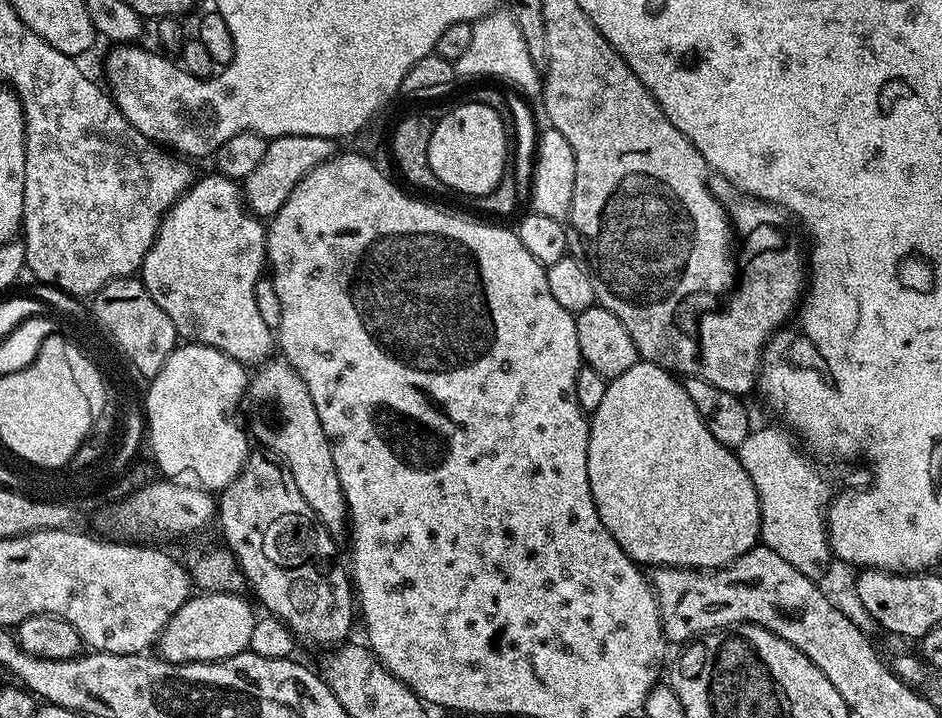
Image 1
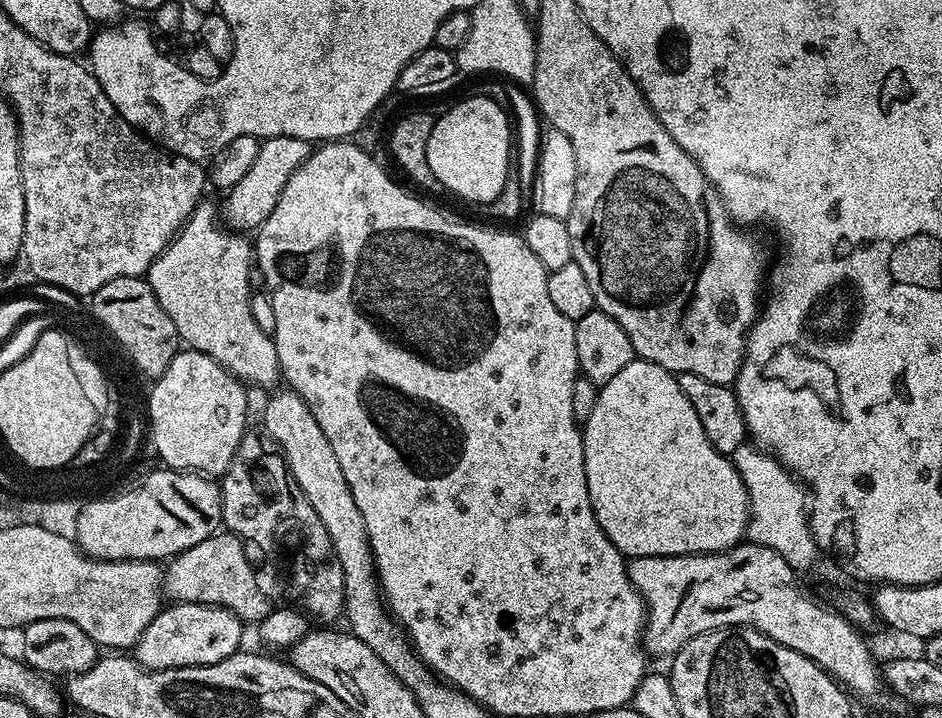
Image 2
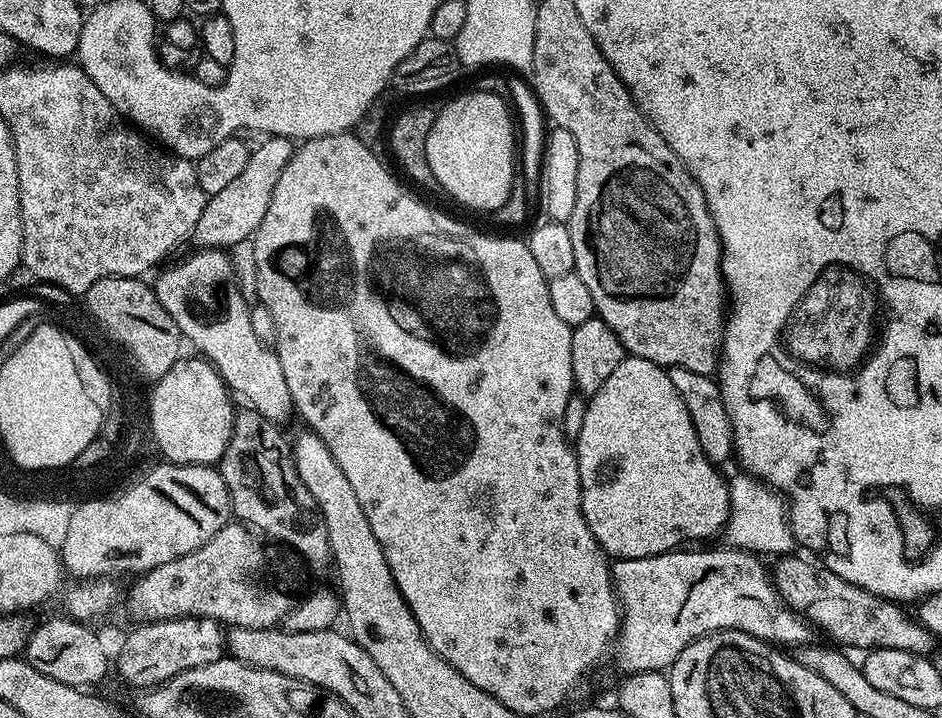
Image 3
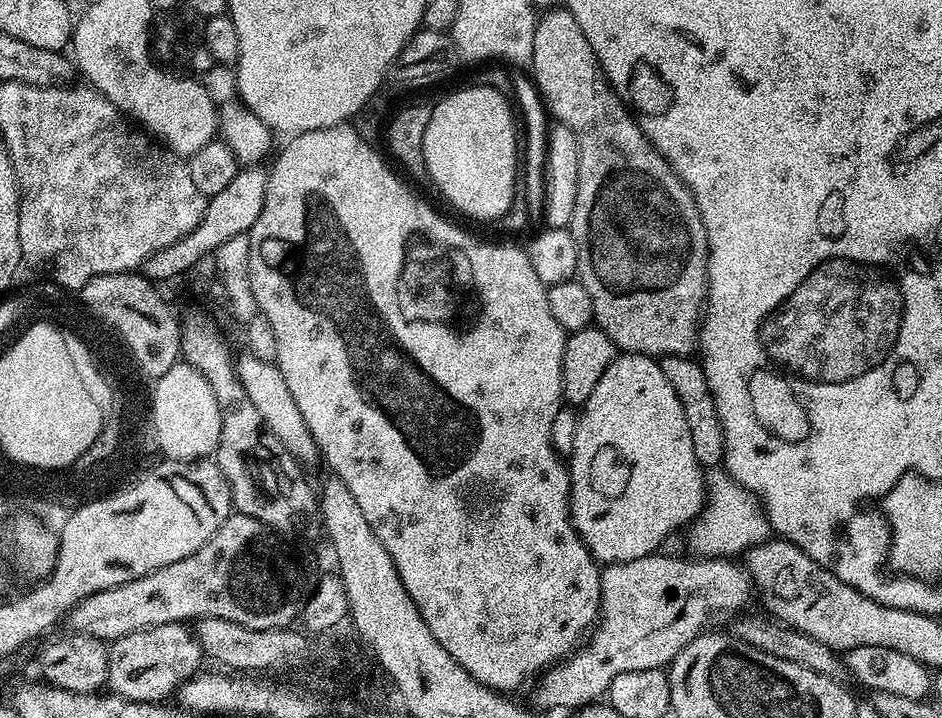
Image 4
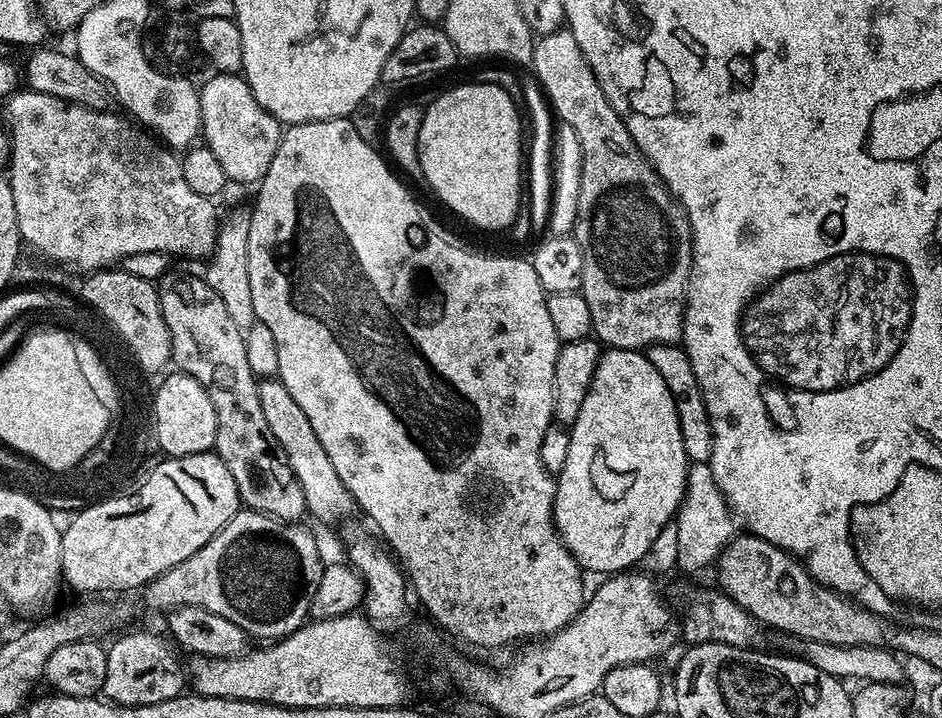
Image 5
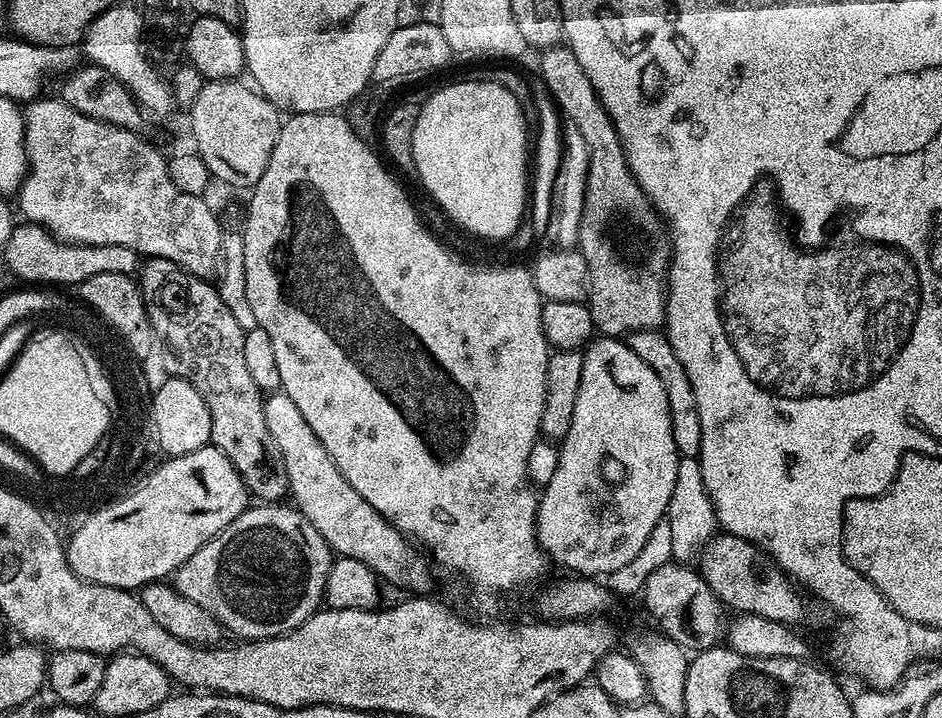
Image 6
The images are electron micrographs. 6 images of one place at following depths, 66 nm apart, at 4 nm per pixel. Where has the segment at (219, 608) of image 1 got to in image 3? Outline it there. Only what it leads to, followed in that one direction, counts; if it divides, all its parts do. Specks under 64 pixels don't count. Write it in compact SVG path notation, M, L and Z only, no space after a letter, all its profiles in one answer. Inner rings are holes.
M178 616L173 620L153 620L151 622L141 623L139 626L136 626L136 629L133 630L132 633L129 634L128 637L125 638L124 641L120 644L120 653L115 653L114 656L114 668L120 671L120 676L125 680L128 684L133 684L133 689L143 690L145 688L153 688L155 684L165 684L170 678L174 678L178 674L182 674L186 670L194 670L198 666L206 666L210 662L214 662L215 660L221 659L225 655L226 652L226 632L222 627L220 621L211 620L210 618L206 618L205 616Z

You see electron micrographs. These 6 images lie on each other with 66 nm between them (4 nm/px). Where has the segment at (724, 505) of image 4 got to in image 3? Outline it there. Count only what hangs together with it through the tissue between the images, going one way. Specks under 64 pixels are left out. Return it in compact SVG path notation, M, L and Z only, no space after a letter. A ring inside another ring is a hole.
M735 459L722 465L722 475L728 482L730 498L728 523L724 525L723 539L728 539L725 541L731 547L740 548L743 552L763 554L765 557L779 558L791 553L797 543L792 536L792 527L788 525L785 497L763 480L745 472Z

